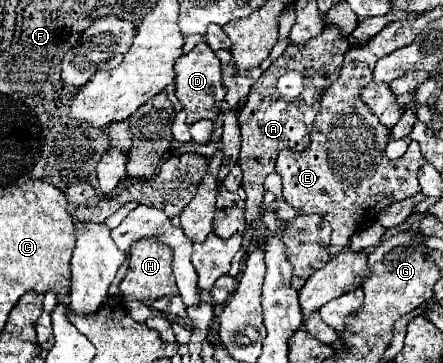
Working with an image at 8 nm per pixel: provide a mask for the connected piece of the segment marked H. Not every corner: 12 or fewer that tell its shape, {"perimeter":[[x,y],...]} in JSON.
{"perimeter":[[140,238],[120,290],[152,302],[178,294],[172,248]]}

